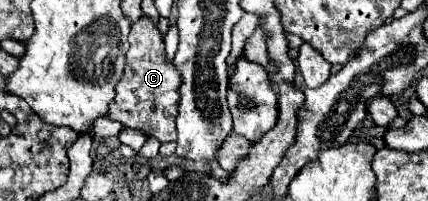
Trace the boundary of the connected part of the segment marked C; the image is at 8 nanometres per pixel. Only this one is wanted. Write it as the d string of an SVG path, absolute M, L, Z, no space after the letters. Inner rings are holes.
M144 16L136 20L130 28L130 50L126 54L124 74L116 84L116 96L108 106L108 118L118 120L126 128L144 130L146 136L160 142L176 140L176 114L180 100L180 72L166 58L164 34L158 22Z

